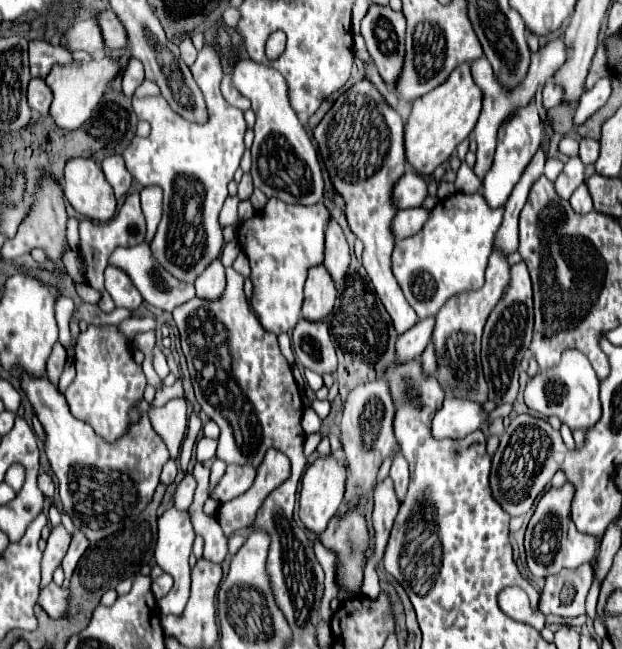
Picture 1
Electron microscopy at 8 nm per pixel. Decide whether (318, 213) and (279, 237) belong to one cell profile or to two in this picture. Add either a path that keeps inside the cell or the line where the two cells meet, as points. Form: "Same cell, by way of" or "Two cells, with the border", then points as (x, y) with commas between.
Same cell, by way of (295, 222)

